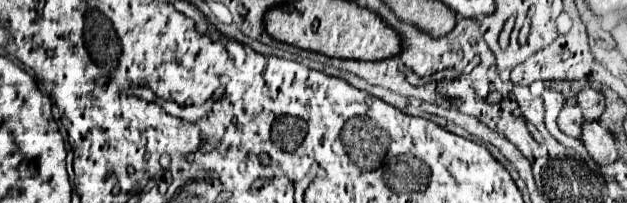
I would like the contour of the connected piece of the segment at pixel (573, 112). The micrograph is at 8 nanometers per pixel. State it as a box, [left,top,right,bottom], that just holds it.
[558,105,584,139]

